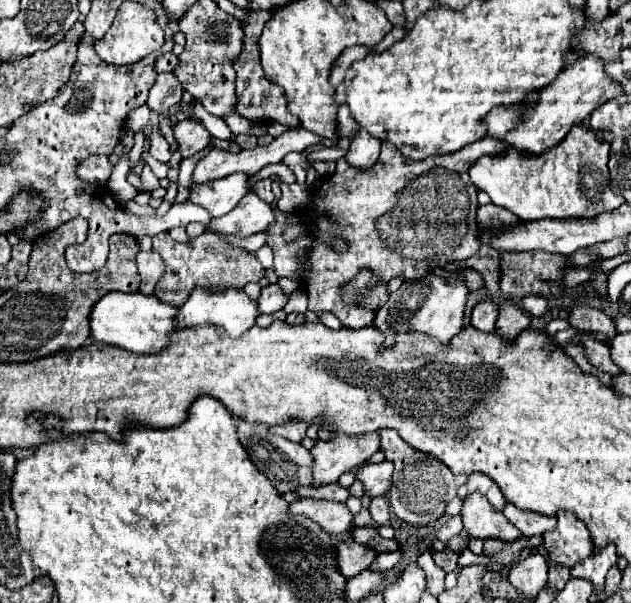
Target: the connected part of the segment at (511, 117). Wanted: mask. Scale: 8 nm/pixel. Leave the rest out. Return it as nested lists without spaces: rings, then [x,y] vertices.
[[[526,102],[522,106],[516,108],[494,108],[486,118],[484,124],[488,126],[488,136],[494,136],[498,140],[504,138],[504,134],[508,134],[508,130],[512,130],[520,118],[522,108],[526,106]]]

